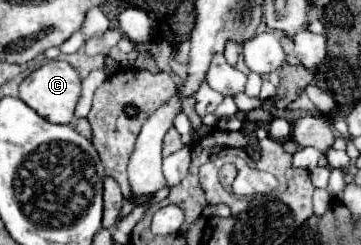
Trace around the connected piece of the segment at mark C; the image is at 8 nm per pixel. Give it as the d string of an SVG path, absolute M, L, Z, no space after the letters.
M58 59L46 63L40 69L36 69L34 73L30 73L20 85L20 99L26 105L30 105L32 109L36 109L36 113L40 113L40 117L44 117L46 121L52 121L52 123L72 123L80 93L82 93L82 79L78 75L78 71L70 63L58 61Z

